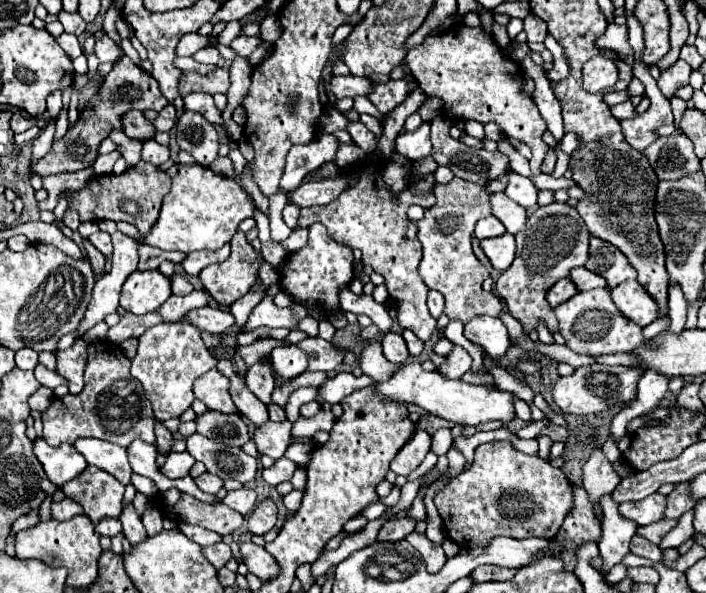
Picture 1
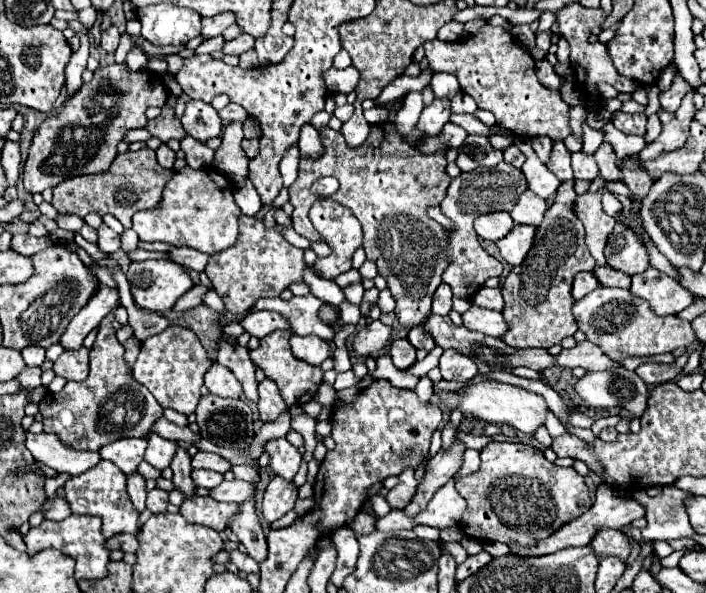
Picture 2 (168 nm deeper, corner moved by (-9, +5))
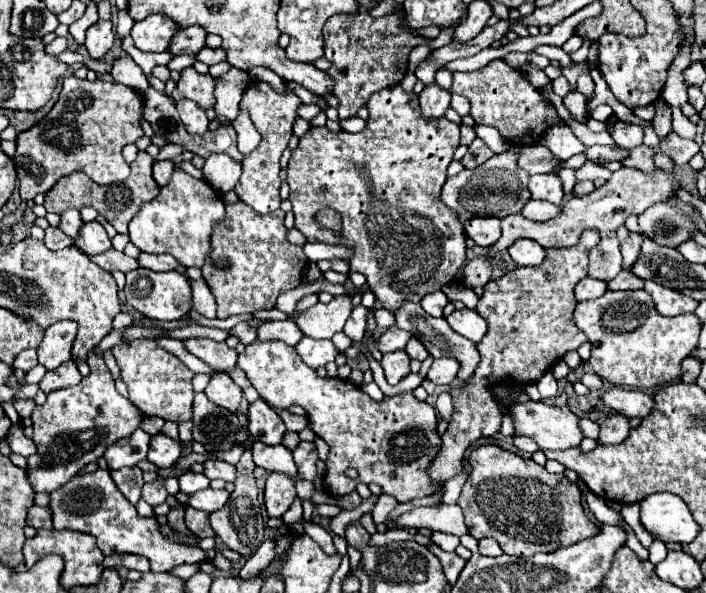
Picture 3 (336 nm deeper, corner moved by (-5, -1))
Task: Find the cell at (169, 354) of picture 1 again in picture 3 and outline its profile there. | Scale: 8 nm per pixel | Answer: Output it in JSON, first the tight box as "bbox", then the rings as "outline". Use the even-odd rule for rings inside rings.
{"bbox":[113,339,193,421],"outline":[[[151,339],[121,341],[113,347],[113,355],[121,367],[121,377],[129,387],[129,399],[145,417],[161,417],[165,421],[189,421],[193,417],[193,373],[169,351]]]}

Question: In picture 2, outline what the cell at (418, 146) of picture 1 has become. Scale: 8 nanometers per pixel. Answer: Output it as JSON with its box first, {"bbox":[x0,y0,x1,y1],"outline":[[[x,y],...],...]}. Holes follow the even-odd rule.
{"bbox":[417,97,451,137],"outline":[[[447,97],[433,99],[433,103],[421,111],[417,127],[425,131],[429,137],[435,137],[443,129],[443,125],[449,121],[449,115],[451,115],[451,101]]]}

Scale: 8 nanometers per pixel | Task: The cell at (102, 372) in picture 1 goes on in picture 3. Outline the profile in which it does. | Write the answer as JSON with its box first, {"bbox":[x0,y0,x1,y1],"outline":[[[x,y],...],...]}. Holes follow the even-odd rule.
{"bbox":[27,351,143,493],"outline":[[[91,351],[87,355],[87,363],[91,373],[79,385],[49,393],[45,405],[35,407],[31,415],[35,429],[33,441],[39,451],[27,459],[27,475],[37,493],[51,493],[65,485],[87,463],[103,457],[109,445],[129,437],[143,421],[141,411],[115,389],[113,375],[105,365],[103,355]]]}

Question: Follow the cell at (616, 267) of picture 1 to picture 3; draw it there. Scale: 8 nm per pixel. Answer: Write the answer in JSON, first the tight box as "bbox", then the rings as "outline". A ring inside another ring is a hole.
{"bbox":[617,227,643,271],"outline":[[[619,227],[619,231],[617,231],[617,237],[619,237],[619,243],[621,243],[623,269],[631,271],[631,267],[633,267],[633,265],[635,265],[635,261],[639,259],[643,237],[641,237],[639,233],[631,233],[631,231],[627,231],[625,227]]]}

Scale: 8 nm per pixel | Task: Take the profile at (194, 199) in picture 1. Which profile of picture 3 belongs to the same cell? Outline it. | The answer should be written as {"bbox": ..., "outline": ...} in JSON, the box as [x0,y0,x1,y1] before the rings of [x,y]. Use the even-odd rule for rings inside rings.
{"bbox":[129,169,225,267],"outline":[[[175,169],[171,181],[161,187],[161,193],[131,219],[129,237],[145,253],[171,253],[185,267],[203,267],[211,251],[213,227],[223,219],[225,203],[221,195],[207,181],[193,179],[183,169]]]}

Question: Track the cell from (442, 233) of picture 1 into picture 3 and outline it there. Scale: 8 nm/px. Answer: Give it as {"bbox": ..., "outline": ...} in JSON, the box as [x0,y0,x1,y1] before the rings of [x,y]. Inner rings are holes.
{"bbox":[441,147,531,223],"outline":[[[513,147],[511,151],[499,153],[493,159],[489,159],[485,163],[485,169],[483,167],[473,171],[463,169],[457,177],[447,179],[441,189],[441,201],[457,213],[461,223],[475,217],[507,217],[519,213],[523,209],[523,203],[527,203],[527,199],[531,197],[531,193],[527,191],[529,175],[517,169],[519,151],[521,151],[519,147]]]}

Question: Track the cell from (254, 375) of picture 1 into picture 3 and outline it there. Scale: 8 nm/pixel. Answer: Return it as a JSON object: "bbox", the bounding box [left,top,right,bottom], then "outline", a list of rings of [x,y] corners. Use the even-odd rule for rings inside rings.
{"bbox":[247,399,285,445],"outline":[[[257,399],[247,409],[249,415],[249,433],[255,441],[267,443],[267,445],[279,445],[285,433],[285,423],[277,415],[277,411],[265,403],[263,399]]]}

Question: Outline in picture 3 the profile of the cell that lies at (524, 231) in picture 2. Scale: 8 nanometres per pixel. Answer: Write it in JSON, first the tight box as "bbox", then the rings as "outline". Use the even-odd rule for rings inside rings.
{"bbox":[507,239,545,267],"outline":[[[517,239],[509,249],[507,253],[511,255],[511,259],[523,267],[523,265],[539,265],[543,259],[545,259],[545,249],[531,241],[531,239]]]}

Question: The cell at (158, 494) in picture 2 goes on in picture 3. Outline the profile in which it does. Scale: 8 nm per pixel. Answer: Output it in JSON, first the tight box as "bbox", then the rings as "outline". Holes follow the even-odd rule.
{"bbox":[143,477,169,507],"outline":[[[159,477],[157,481],[153,481],[153,483],[145,483],[145,485],[143,485],[143,499],[145,499],[151,507],[163,503],[163,501],[167,499],[167,495],[169,495],[169,493],[165,491],[161,477]]]}

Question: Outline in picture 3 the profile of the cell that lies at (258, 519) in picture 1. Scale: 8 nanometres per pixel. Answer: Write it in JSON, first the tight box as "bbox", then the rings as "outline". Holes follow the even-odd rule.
{"bbox":[265,473,295,517],"outline":[[[271,473],[265,485],[265,509],[269,517],[283,517],[283,513],[295,501],[295,485],[291,477],[283,473]]]}

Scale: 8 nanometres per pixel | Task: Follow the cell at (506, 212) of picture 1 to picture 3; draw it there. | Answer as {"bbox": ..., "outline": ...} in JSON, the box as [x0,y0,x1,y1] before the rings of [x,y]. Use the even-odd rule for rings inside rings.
{"bbox":[521,199,561,221],"outline":[[[529,199],[521,211],[521,215],[525,219],[531,219],[531,221],[547,221],[555,215],[559,215],[561,207],[557,205],[551,205],[547,201],[539,201],[539,199]]]}

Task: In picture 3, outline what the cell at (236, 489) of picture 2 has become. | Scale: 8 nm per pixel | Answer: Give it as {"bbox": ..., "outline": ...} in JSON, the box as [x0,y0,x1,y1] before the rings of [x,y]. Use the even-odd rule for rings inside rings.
{"bbox":[189,489,229,511],"outline":[[[207,489],[207,491],[197,491],[191,495],[189,499],[189,505],[195,507],[195,509],[201,509],[201,511],[219,511],[227,501],[229,501],[229,491],[227,489],[221,489],[221,491],[215,491],[215,489]]]}

